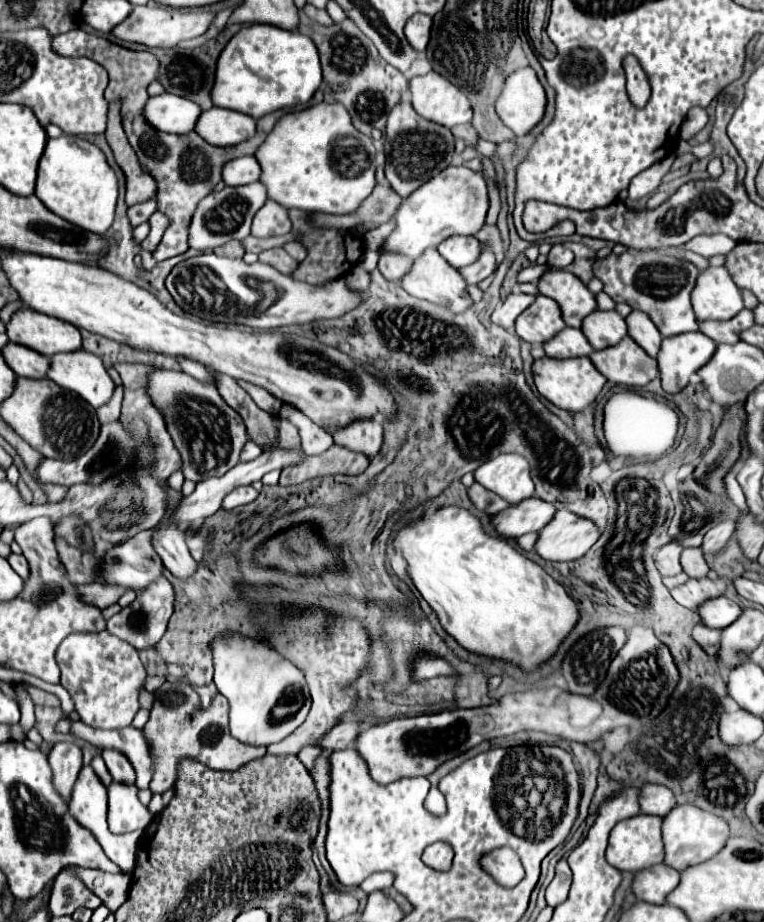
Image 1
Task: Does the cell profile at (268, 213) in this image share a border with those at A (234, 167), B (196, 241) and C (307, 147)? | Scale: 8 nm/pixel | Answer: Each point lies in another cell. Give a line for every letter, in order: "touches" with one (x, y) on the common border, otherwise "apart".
A: apart
B: touches (254, 215)
C: touches (278, 203)

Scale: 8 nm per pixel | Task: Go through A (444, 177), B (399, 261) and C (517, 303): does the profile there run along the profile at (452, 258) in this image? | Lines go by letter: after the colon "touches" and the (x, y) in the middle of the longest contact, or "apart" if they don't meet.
A: touches (453, 236)
B: apart
C: apart

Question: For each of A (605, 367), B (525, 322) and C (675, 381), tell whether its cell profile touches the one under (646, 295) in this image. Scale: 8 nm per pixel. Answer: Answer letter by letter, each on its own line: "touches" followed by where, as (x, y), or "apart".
A: apart
B: apart
C: touches (680, 333)

